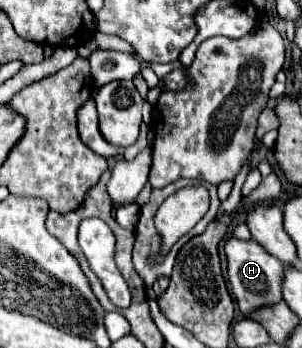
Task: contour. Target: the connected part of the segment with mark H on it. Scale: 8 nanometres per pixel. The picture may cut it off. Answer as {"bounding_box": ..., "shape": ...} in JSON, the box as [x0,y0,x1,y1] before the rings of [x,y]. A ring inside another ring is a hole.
{"bounding_box":[224,237,284,315],"shape":[[[228,237],[224,243],[224,253],[228,259],[228,281],[232,285],[232,293],[236,297],[236,303],[244,315],[250,311],[264,307],[264,305],[274,305],[282,299],[282,269],[284,265],[270,255],[260,243],[254,239],[238,239],[238,237]]]}

